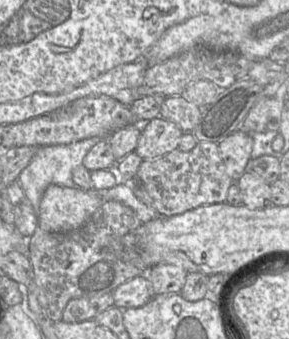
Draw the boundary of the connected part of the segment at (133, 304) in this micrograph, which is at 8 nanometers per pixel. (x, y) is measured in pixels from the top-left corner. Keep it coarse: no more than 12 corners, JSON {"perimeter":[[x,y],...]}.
{"perimeter":[[146,274],[113,292],[120,309],[138,308],[153,298]]}

